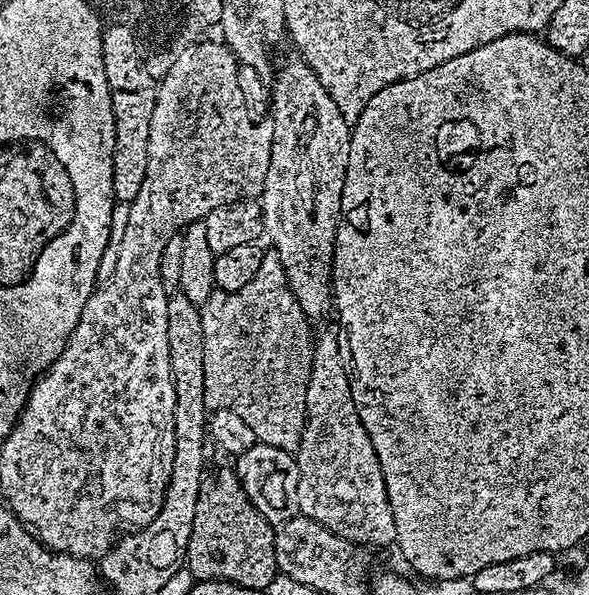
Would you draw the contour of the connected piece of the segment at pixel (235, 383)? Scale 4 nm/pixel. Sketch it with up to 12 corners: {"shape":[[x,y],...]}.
{"shape":[[282,261],[199,308],[204,397],[295,452],[314,330]]}

